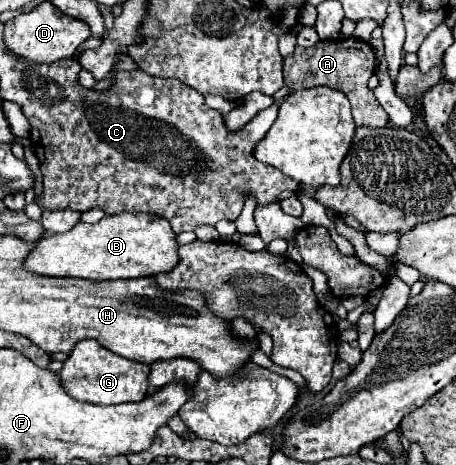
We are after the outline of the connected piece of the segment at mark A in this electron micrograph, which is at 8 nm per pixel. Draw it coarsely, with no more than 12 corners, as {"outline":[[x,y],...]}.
{"outline":[[361,39],[295,47],[291,89],[329,85],[347,95],[357,125],[385,127],[367,87],[373,47]]}

